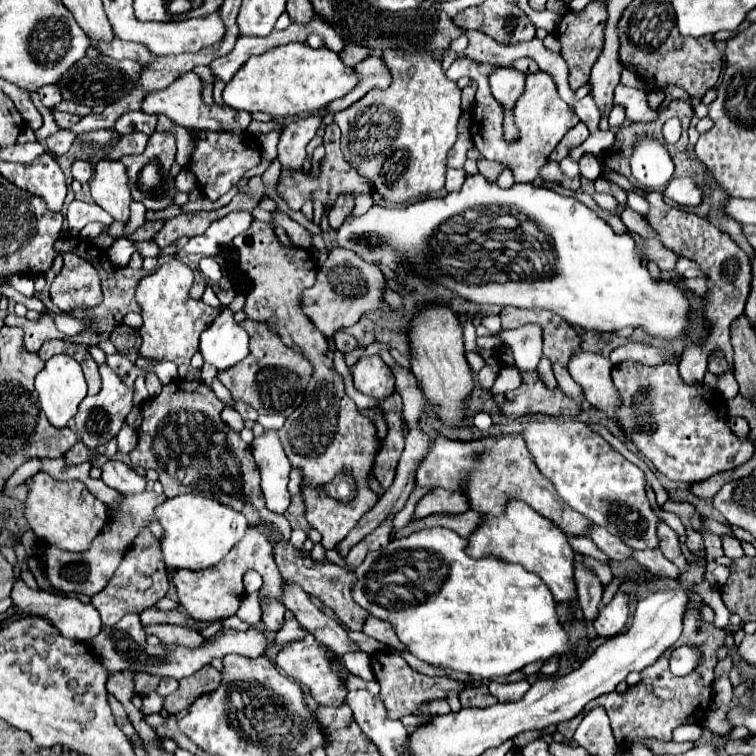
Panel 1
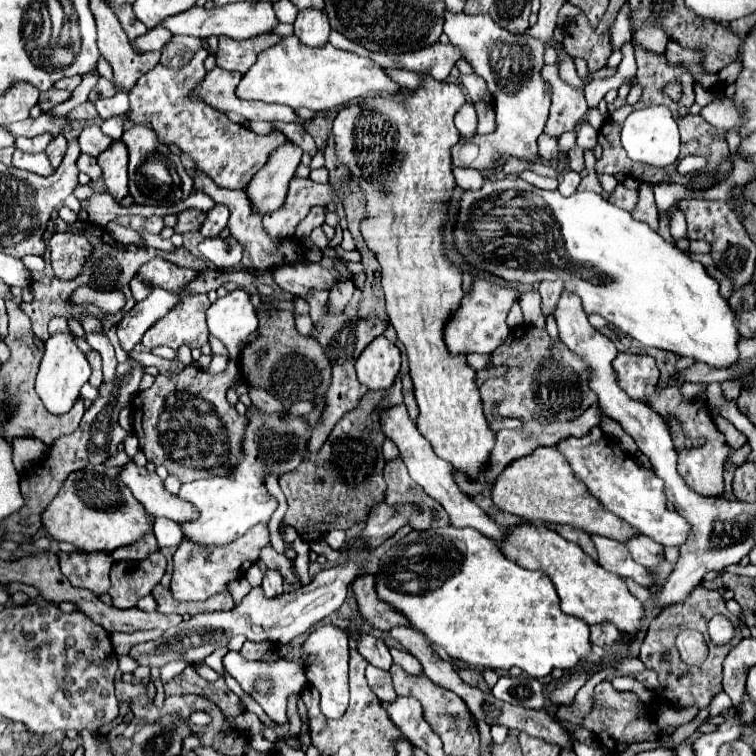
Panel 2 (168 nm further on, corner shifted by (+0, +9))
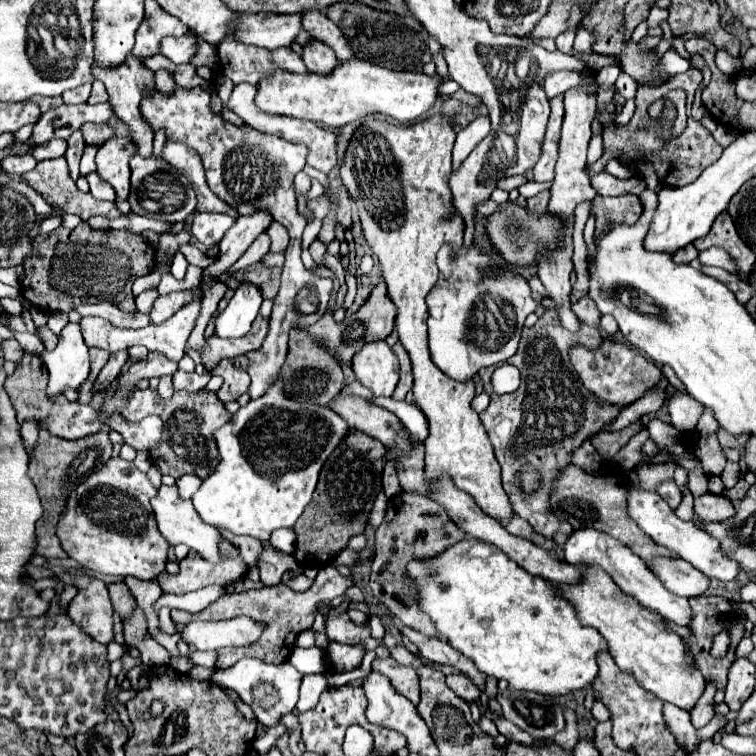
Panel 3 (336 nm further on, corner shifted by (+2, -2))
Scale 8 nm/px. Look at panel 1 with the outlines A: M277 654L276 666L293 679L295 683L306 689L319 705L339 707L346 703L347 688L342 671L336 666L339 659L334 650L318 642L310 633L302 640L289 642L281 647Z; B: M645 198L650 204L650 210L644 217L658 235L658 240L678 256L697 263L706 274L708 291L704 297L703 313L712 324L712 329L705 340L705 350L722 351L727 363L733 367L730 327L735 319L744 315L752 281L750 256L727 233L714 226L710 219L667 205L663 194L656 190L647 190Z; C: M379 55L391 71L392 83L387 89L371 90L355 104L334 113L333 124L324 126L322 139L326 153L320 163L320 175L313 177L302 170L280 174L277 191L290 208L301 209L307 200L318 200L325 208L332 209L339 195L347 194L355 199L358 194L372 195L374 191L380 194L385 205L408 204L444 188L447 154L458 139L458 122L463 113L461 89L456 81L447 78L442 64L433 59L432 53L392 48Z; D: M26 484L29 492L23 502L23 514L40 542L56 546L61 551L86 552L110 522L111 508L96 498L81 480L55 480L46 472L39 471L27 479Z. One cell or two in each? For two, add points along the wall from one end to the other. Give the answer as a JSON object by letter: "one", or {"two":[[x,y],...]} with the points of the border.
{"A":"one","B":"one","C":{"two":[[334,121],[339,128],[339,146],[344,159],[372,184],[374,190]]},"D":"one"}

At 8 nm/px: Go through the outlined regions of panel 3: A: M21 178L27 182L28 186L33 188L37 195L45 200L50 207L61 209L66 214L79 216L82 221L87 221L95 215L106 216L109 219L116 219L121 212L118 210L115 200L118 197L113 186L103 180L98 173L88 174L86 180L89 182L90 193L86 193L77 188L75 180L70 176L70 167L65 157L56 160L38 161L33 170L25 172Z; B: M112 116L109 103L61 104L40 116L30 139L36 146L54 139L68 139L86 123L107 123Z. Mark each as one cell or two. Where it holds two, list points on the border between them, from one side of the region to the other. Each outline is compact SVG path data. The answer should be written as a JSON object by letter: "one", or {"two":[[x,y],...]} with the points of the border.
{"A":{"two":[[89,193],[97,199],[114,201]]},"B":"one"}

